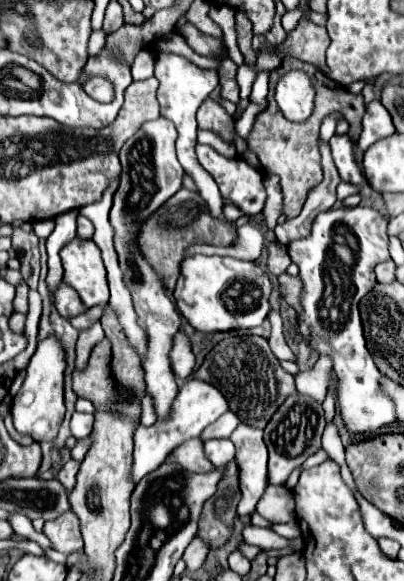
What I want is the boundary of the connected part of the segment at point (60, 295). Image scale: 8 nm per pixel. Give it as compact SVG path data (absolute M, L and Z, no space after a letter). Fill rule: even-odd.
M65 282L59 284L59 288L53 292L53 298L55 298L55 308L67 320L73 316L79 316L87 310L87 306L83 306L79 302L79 294L75 294L75 290L71 290L71 286L65 286Z

